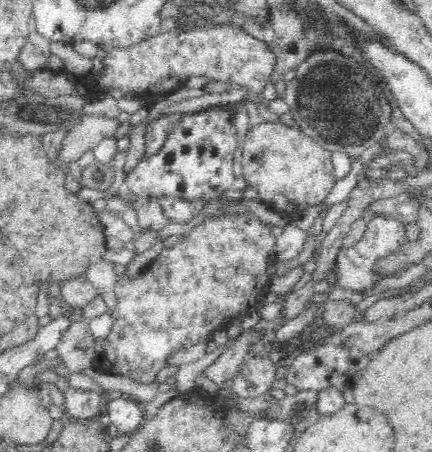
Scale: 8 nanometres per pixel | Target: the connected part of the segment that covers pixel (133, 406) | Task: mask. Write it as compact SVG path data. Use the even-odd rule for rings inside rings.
M112 397L108 399L105 406L110 422L118 428L120 433L134 431L143 420L143 406L133 397Z

